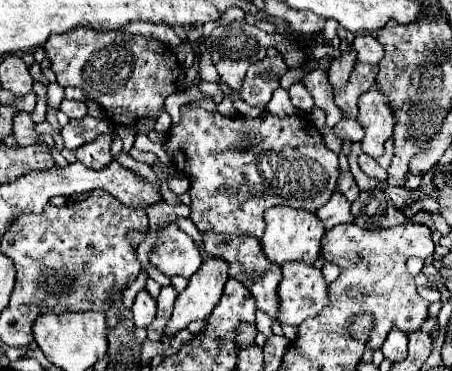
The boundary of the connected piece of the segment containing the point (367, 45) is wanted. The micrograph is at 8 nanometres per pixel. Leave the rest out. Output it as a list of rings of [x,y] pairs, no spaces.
[[[357,35],[353,41],[353,47],[359,55],[359,61],[363,63],[379,63],[383,59],[381,43],[371,35]]]

